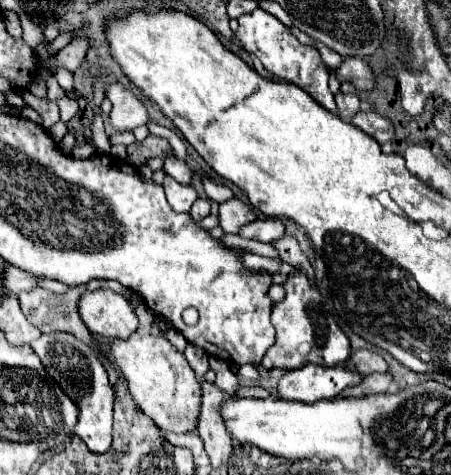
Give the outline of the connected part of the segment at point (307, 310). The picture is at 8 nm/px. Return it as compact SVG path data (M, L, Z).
M300 270L298 274L290 274L284 284L286 300L274 304L272 308L272 324L276 326L276 344L264 356L262 366L272 368L286 368L294 370L308 362L316 364L344 364L352 354L350 340L338 326L338 322L328 314L322 306L322 296L316 288L310 286L306 274Z

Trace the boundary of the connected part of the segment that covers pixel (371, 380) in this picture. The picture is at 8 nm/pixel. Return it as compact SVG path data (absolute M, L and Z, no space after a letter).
M384 372L384 374L370 374L364 376L364 380L352 388L352 390L344 390L342 396L368 396L368 394L378 394L378 392L388 392L392 386L392 374Z

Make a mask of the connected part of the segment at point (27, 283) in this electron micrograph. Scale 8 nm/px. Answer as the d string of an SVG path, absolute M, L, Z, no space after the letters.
M8 266L6 284L8 284L8 288L10 288L12 294L18 294L18 292L30 292L30 290L38 288L38 276L30 274L30 272L24 272L24 270L20 270L20 268Z

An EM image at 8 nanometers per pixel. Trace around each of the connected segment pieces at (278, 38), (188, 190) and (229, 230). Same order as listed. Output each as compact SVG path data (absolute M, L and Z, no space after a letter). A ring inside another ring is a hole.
M254 10L250 14L242 14L238 18L238 24L240 26L236 30L236 38L242 42L246 52L260 58L264 68L268 72L272 72L278 80L296 84L298 88L308 92L320 106L324 106L326 110L336 114L336 102L328 88L328 68L322 62L320 52L314 46L302 46L280 20L276 20L272 14L268 14L264 10Z
M166 174L164 182L162 182L164 190L166 190L166 198L170 202L170 206L176 210L176 212L188 212L194 204L194 200L198 198L196 196L196 190L192 186L184 186L180 182L176 182L172 176Z
M232 198L220 204L220 226L224 228L226 234L238 234L238 230L256 220L256 212L242 202L240 198Z

